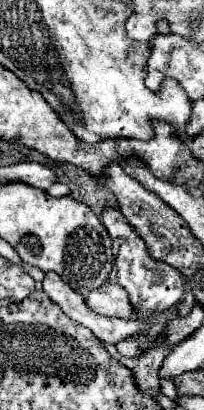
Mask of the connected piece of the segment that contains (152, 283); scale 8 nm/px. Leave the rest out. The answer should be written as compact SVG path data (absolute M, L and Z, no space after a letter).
M106 206L100 220L110 234L112 253L118 253L116 254L116 282L124 286L124 290L128 292L132 310L136 310L136 314L142 314L142 316L154 316L158 312L166 312L172 306L176 306L184 298L180 270L176 270L174 266L168 266L166 262L150 258L144 240L136 234L136 230L128 224L128 220L118 208Z

